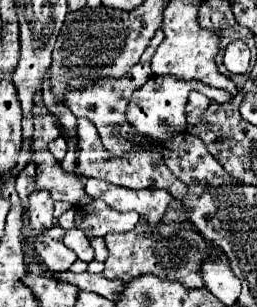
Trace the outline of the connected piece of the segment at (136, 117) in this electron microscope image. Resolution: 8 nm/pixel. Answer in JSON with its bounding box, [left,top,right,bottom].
[127,75,231,141]

